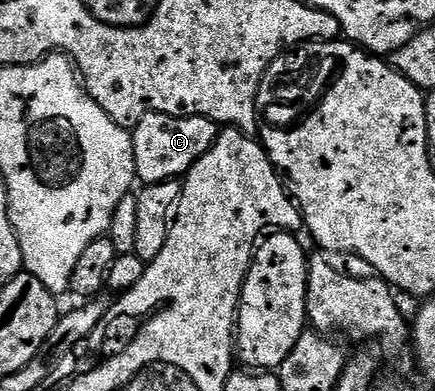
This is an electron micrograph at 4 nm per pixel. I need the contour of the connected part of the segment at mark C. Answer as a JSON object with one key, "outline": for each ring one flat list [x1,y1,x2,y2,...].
{"outline":[[148,111,131,128,133,136,133,160,137,170,136,178,142,184,162,183,168,179,180,180,213,148,219,134,218,124,209,120,208,115,164,115]]}

